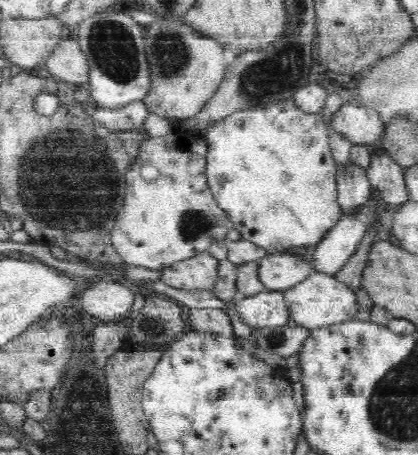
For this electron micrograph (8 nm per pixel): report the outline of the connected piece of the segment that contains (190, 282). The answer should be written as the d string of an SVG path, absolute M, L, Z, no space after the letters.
M209 251L203 252L160 269L160 281L179 290L214 290L219 263Z

